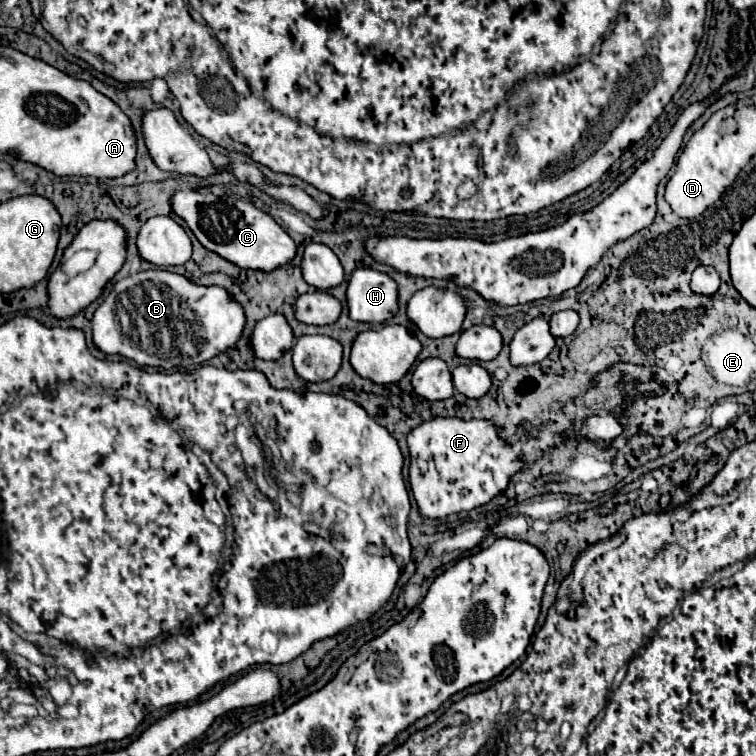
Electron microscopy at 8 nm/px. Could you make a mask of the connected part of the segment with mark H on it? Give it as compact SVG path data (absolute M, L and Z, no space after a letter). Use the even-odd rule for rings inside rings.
M356 268L348 280L346 300L352 320L382 324L398 312L398 284L386 272Z

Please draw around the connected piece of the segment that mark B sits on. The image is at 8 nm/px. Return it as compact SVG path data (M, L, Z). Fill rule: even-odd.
M166 270L138 272L134 276L120 280L112 292L114 296L122 294L118 296L118 304L114 304L114 316L118 316L118 324L110 324L110 294L108 294L108 298L96 310L92 320L94 344L104 354L120 354L138 362L140 366L170 370L178 366L202 364L218 356L220 352L232 348L240 340L242 330L246 326L242 304L226 288L200 286L174 272Z

